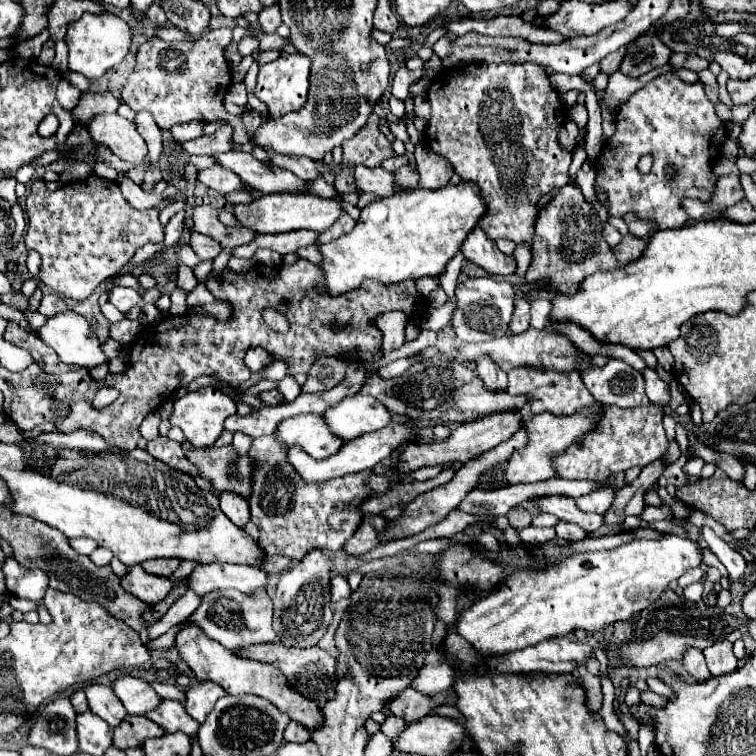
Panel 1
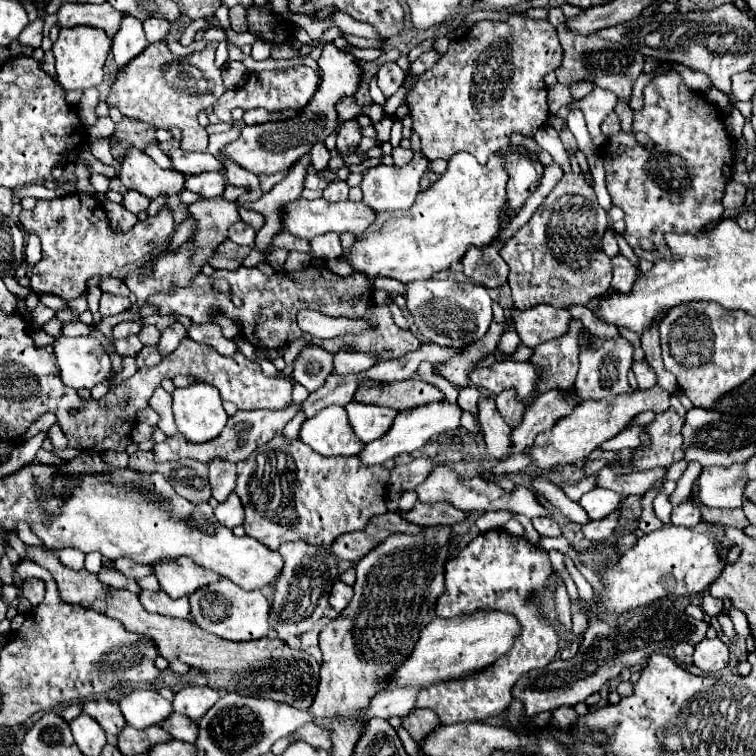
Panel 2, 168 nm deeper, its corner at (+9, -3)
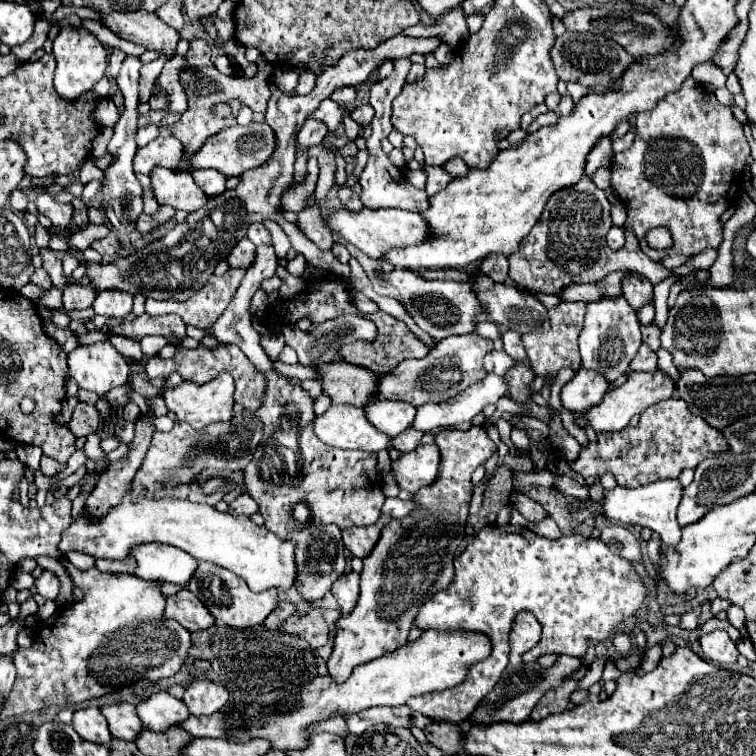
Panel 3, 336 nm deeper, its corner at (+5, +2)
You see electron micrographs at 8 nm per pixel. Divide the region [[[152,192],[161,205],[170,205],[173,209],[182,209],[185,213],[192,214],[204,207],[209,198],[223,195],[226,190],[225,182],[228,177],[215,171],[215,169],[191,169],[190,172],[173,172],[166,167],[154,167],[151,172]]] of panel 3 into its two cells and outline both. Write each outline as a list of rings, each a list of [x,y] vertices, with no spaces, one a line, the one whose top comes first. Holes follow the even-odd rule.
[[[154,167],[150,177],[152,192],[161,205],[192,214],[209,202],[209,196],[195,184],[190,172],[178,173],[166,167]]]
[[[191,169],[191,176],[193,177],[195,184],[203,190],[203,193],[207,194],[209,198],[218,195],[223,195],[226,190],[225,182],[228,177],[215,171],[215,169]]]

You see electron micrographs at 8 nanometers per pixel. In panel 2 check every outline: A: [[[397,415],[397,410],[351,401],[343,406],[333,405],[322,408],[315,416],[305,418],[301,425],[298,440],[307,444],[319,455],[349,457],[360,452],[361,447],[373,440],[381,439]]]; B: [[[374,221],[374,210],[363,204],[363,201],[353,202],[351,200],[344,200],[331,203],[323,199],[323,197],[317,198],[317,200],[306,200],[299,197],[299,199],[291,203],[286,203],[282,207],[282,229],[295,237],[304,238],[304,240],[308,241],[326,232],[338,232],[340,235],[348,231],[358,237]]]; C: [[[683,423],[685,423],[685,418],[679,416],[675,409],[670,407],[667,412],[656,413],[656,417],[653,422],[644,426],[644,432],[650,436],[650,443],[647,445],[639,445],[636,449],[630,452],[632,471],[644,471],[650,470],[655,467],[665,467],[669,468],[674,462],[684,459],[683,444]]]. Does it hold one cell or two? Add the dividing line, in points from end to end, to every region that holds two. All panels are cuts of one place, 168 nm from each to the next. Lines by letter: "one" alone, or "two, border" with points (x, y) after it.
A: two, border (344, 407), (350, 428), (364, 443)
B: one
C: one

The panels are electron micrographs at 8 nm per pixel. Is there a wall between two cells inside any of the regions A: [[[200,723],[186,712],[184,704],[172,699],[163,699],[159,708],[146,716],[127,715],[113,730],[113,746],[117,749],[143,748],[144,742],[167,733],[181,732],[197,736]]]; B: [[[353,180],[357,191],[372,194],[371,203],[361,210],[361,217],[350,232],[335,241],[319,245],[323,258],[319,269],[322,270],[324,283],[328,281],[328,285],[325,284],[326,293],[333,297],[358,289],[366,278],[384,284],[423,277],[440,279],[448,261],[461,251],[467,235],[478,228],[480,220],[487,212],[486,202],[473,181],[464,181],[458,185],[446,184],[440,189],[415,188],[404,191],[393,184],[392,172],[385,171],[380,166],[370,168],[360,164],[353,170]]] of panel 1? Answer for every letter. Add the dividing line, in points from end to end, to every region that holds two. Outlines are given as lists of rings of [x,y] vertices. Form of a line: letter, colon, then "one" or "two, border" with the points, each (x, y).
A: two, border (144, 716), (147, 716), (167, 731)
B: two, border (403, 191), (386, 196), (372, 197)

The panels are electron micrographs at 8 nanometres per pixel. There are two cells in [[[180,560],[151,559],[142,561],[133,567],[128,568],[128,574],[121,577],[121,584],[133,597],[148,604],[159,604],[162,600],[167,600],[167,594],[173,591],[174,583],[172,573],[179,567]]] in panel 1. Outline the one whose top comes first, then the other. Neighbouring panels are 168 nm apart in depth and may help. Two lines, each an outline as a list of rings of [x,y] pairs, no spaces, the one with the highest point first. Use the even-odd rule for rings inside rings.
[[[151,559],[148,561],[142,561],[139,563],[144,571],[156,575],[159,577],[172,578],[172,573],[179,567],[180,560],[164,560],[164,559]]]
[[[139,564],[128,568],[128,574],[121,577],[121,584],[133,597],[148,604],[159,604],[167,600],[167,594],[173,591],[173,579],[151,575]]]

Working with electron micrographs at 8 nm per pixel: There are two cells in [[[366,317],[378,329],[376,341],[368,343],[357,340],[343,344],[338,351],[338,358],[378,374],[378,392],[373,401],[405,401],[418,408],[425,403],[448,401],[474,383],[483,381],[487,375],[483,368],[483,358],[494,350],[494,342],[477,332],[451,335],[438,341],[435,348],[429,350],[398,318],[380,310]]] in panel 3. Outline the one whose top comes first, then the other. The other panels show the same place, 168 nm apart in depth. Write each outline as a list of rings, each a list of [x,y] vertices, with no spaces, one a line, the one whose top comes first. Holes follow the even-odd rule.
[[[380,310],[366,317],[371,319],[378,329],[376,341],[368,343],[357,340],[353,343],[343,344],[342,348],[338,351],[338,358],[340,360],[364,367],[375,374],[381,374],[390,373],[405,359],[423,359],[423,357],[429,354],[427,345],[409,331],[409,327],[398,318]]]
[[[471,334],[451,335],[437,342],[434,349],[423,359],[405,359],[390,373],[378,374],[378,392],[373,401],[405,401],[418,408],[425,403],[448,401],[468,387],[483,381],[487,372],[483,368],[483,358],[494,350],[493,340]]]

